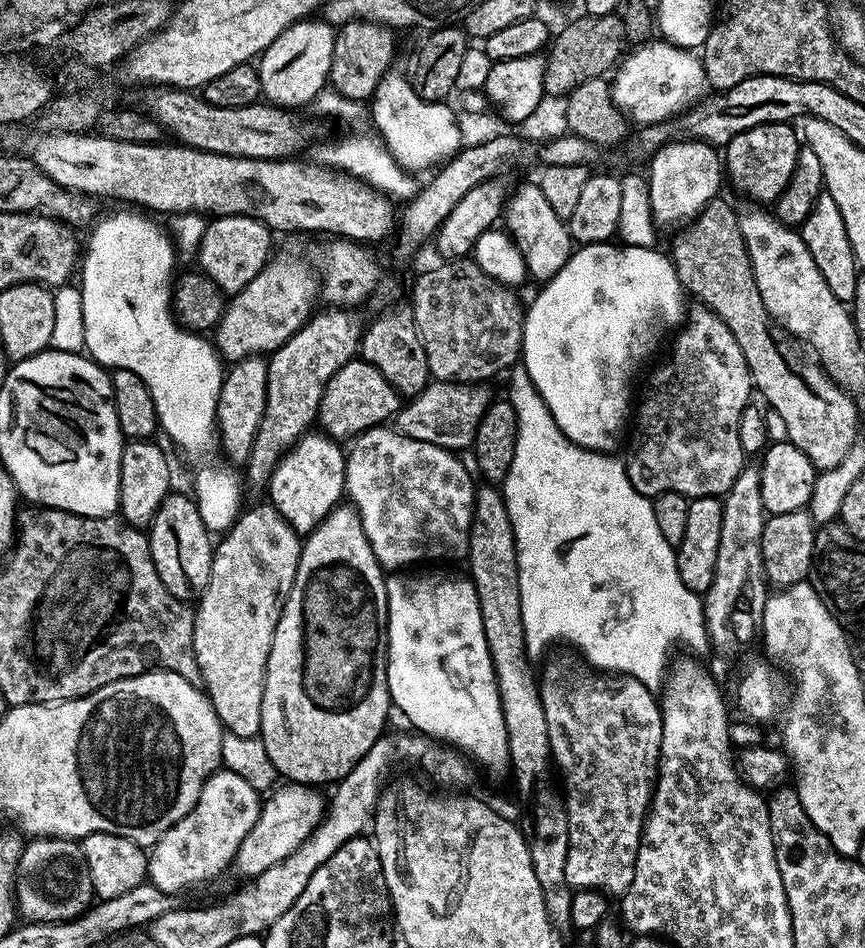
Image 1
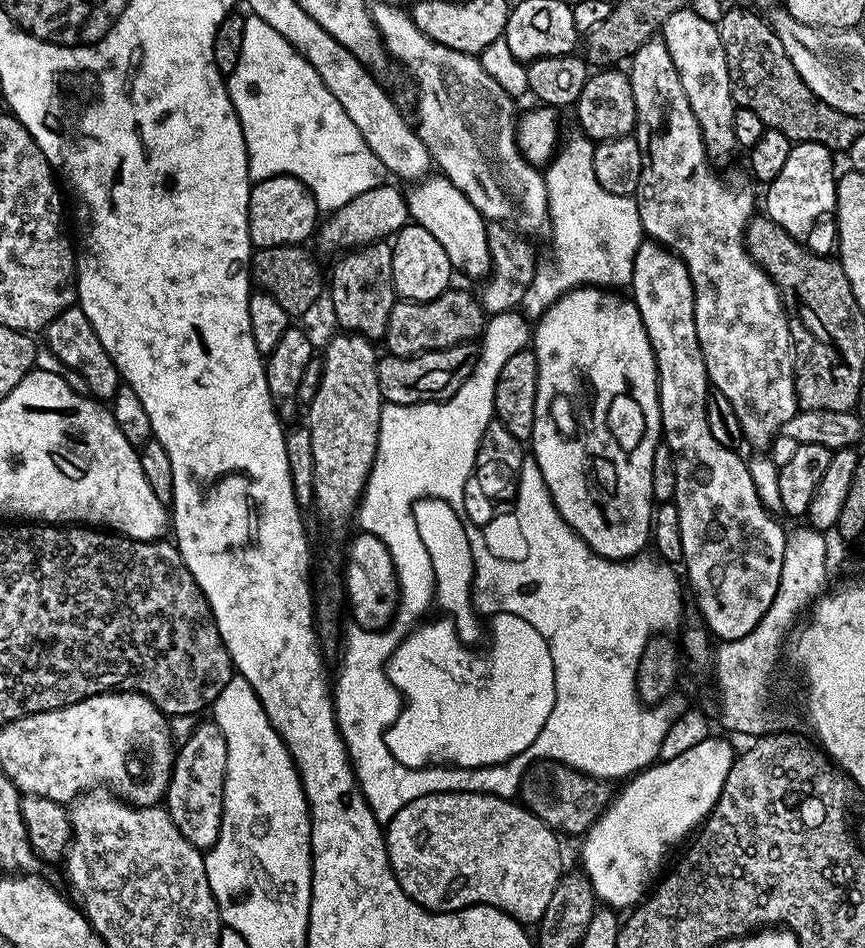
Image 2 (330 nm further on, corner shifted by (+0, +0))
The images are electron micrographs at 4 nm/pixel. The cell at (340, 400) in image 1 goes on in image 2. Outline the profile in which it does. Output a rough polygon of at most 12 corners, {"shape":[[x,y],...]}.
{"shape":[[476,342],[377,359],[385,404],[451,398],[480,357]]}

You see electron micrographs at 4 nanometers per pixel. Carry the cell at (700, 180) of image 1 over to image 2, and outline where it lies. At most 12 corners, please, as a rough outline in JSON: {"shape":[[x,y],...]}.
{"shape":[[645,239],[682,568],[720,642],[774,602],[786,528],[714,440],[687,266]]}

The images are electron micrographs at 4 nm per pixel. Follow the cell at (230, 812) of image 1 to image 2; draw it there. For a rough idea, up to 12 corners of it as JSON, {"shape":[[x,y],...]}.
{"shape":[[197,723],[172,761],[166,807],[207,850],[224,813],[228,747]]}

